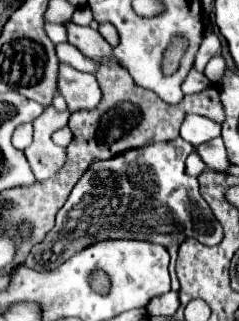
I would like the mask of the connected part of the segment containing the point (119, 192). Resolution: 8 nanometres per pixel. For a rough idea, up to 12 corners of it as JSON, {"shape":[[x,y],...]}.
{"shape":[[177,137],[95,161],[23,265],[217,225]]}

